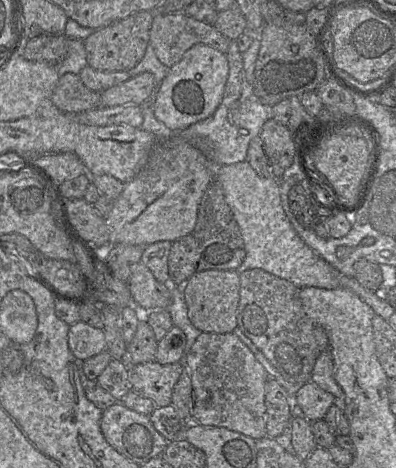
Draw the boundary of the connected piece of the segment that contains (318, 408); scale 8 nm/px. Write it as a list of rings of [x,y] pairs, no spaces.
[[[311,380],[306,382],[296,393],[296,404],[304,412],[304,418],[310,422],[323,419],[335,399],[332,394],[322,390]]]

